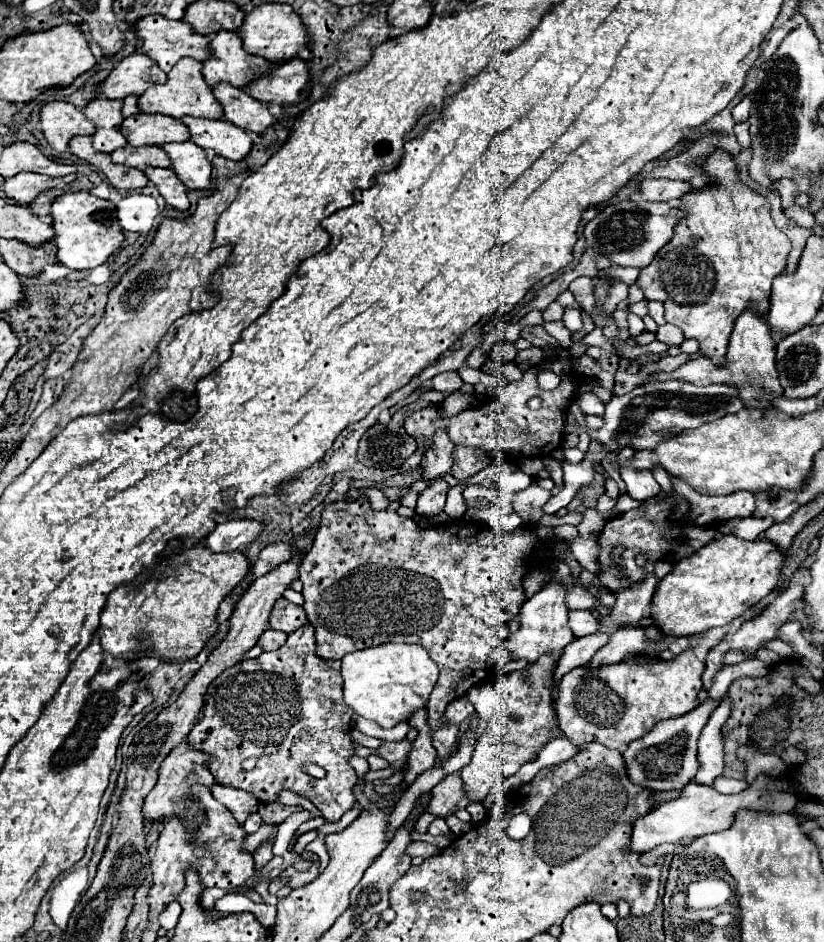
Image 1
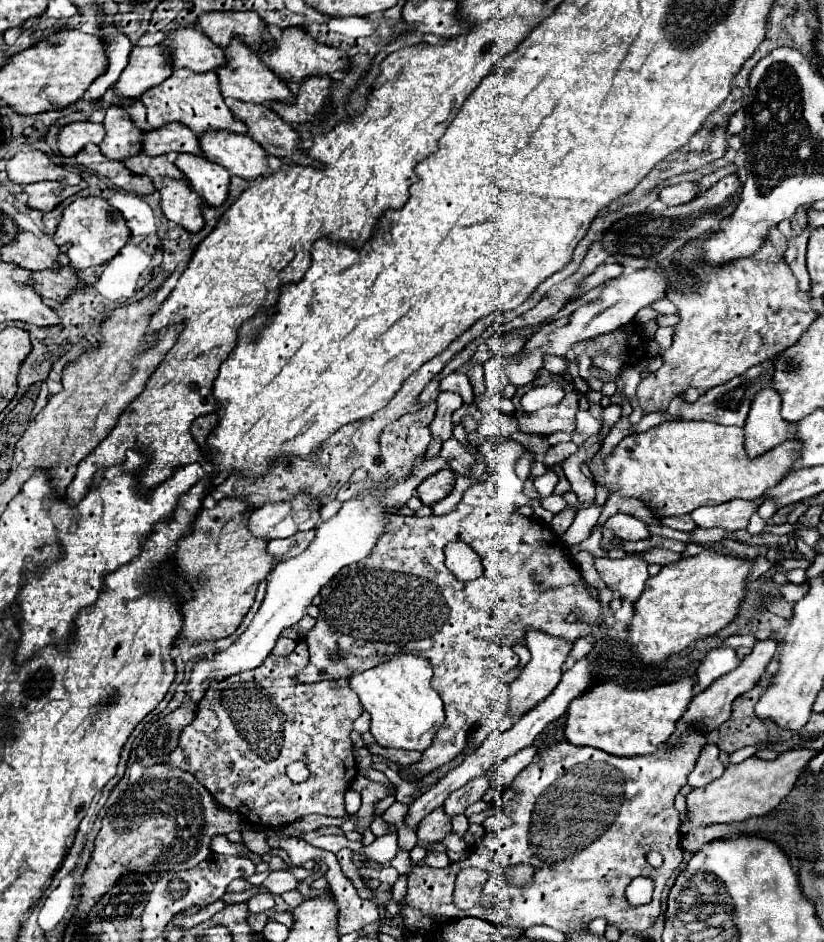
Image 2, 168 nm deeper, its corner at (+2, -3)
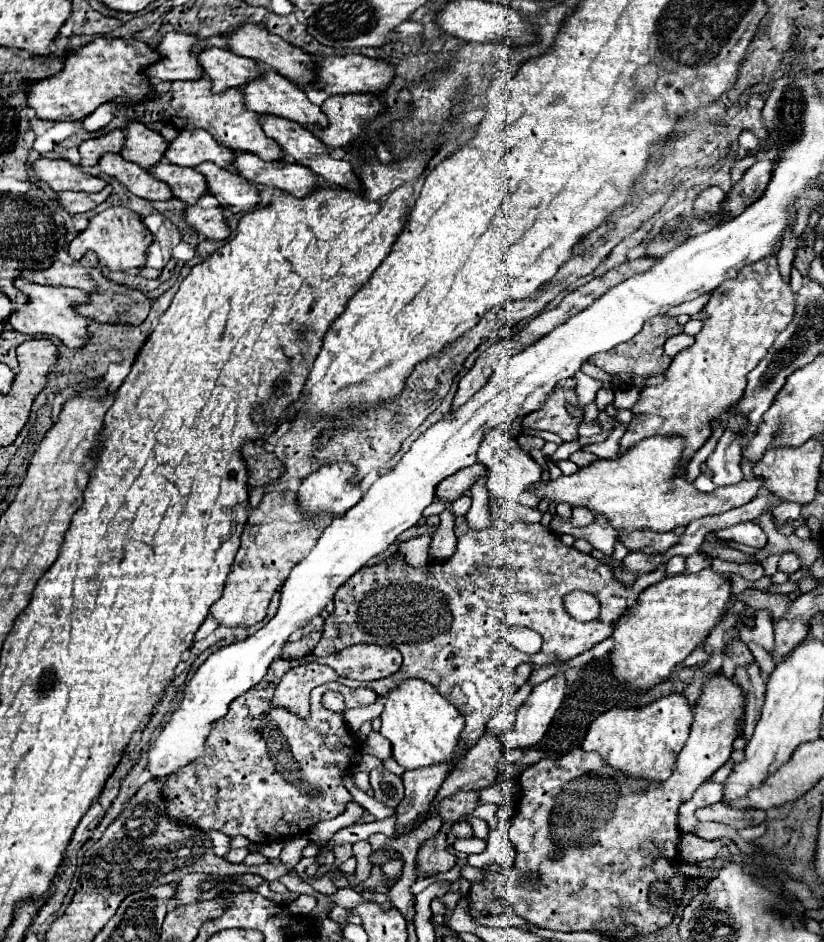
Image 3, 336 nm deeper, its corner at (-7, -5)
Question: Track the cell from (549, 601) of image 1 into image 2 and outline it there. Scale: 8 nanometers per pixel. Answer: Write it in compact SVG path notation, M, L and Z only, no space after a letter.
M527 632L527 648L531 652L531 662L521 670L519 678L513 680L509 686L511 686L511 692L509 692L509 714L511 716L523 716L527 710L533 710L541 700L545 700L553 690L555 686L559 684L561 680L561 666L563 662L567 660L567 654L571 650L571 646L567 642L563 642L561 638L551 638L543 632Z

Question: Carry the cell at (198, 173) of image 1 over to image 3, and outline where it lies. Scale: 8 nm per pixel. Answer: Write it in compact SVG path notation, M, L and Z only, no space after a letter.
M204 162L194 170L206 176L208 190L220 202L222 208L228 208L230 212L236 214L236 212L246 212L258 204L256 186L244 180L240 174L228 168L220 168L212 162Z

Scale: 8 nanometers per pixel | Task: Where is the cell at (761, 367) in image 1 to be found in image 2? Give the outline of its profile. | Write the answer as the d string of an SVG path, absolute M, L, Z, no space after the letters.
M771 386L763 388L757 394L747 424L743 426L743 432L745 432L745 446L749 458L757 458L767 450L791 438L797 438L795 424L787 424L781 418L781 398Z

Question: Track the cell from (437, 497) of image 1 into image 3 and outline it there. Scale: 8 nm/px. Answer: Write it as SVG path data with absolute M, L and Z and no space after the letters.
M474 464L472 468L464 468L464 470L456 472L454 476L448 476L448 480L444 480L436 486L436 498L454 502L462 494L466 494L470 490L470 486L480 480L480 476L486 476L486 468L482 464Z

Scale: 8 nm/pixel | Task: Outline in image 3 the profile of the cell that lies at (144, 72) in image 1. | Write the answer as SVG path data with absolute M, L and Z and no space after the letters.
M170 32L164 34L162 42L158 44L156 52L160 54L160 60L146 66L142 74L146 78L158 78L166 82L174 80L196 80L202 74L202 68L196 60L198 56L198 40L196 36L182 34L182 32Z

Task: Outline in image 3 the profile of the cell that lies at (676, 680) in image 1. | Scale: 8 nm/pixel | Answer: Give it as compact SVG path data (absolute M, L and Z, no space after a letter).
M670 694L642 708L620 708L614 706L602 712L590 724L582 748L598 752L612 768L646 780L666 780L672 774L676 754L688 740L692 724L692 710L684 694Z

